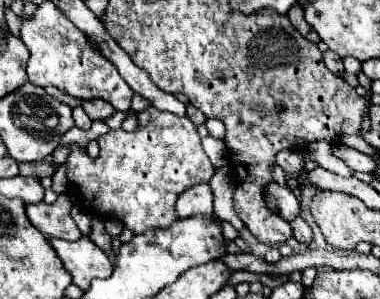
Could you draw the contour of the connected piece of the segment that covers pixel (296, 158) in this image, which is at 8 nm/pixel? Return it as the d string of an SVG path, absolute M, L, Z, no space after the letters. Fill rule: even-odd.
M283 149L283 151L279 151L279 153L277 153L275 161L277 161L277 165L279 165L285 173L301 175L301 187L307 187L307 185L309 185L309 181L307 181L307 173L303 171L305 161L303 161L301 153L291 151L291 149Z

